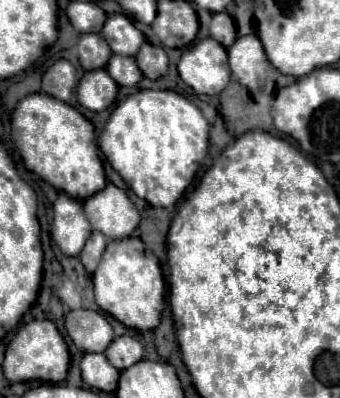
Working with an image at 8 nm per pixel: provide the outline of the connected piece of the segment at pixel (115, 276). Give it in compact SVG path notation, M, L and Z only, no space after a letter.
M138 237L108 243L98 271L94 273L94 293L98 307L104 313L116 317L126 327L148 331L160 325L164 309L164 279L158 259L146 251L144 243Z

